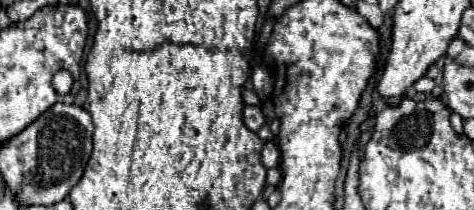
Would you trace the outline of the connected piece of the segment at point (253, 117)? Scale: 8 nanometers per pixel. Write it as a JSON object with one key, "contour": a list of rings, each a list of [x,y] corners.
{"contour":[[[246,105],[244,107],[244,123],[246,123],[246,127],[250,131],[258,131],[264,125],[262,109],[260,107],[254,107],[254,105]]]}

